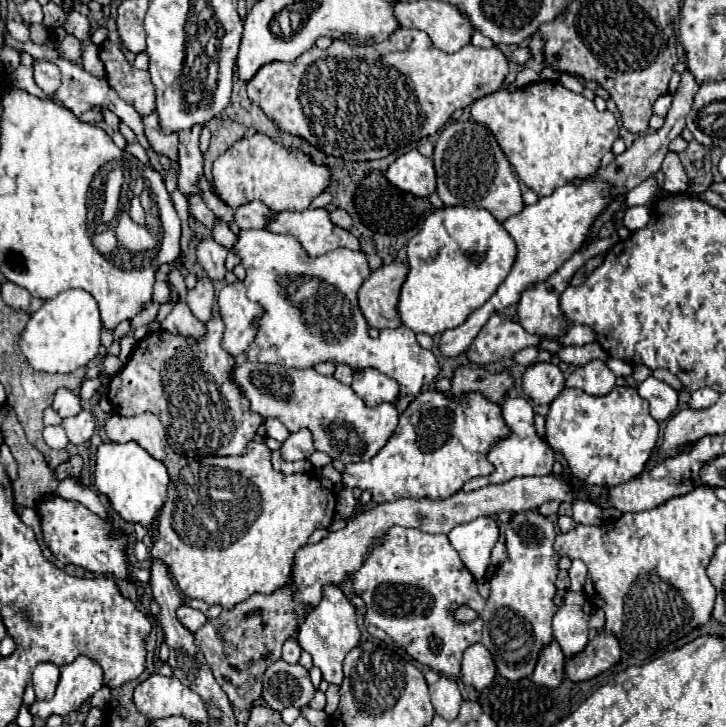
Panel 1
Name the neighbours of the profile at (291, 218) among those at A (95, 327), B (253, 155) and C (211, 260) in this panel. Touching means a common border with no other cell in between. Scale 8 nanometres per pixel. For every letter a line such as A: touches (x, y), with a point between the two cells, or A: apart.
A: apart
B: touches (292, 210)
C: apart

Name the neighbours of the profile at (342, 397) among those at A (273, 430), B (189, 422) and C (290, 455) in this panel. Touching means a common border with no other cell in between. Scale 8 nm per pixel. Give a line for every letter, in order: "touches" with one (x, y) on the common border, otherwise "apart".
A: touches (281, 422)
B: touches (245, 394)
C: touches (309, 432)

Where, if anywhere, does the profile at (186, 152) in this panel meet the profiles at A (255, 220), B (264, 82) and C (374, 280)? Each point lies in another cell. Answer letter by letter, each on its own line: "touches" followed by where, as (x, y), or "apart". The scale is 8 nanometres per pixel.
A: apart
B: apart
C: apart

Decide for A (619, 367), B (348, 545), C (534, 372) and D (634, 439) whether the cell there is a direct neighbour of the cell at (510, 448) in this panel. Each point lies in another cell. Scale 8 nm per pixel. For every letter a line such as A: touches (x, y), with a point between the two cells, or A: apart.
A: apart
B: touches (506, 480)
C: touches (529, 400)
D: touches (548, 444)

